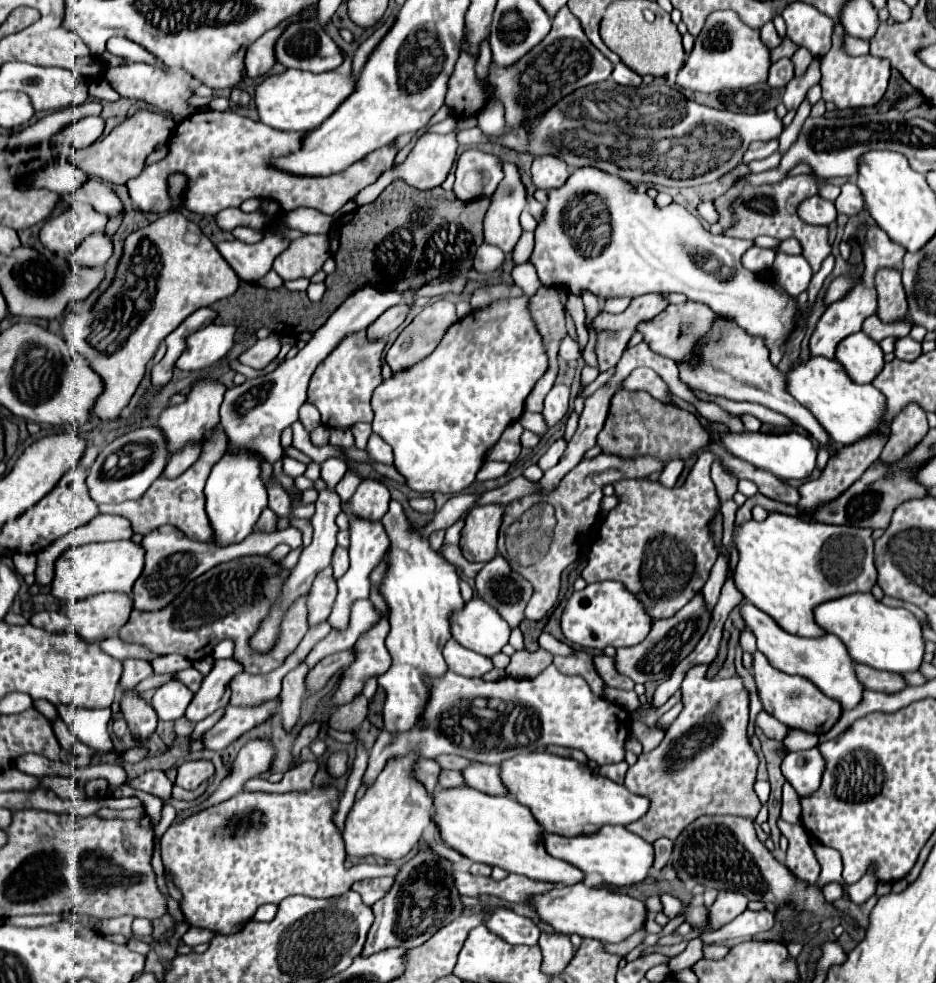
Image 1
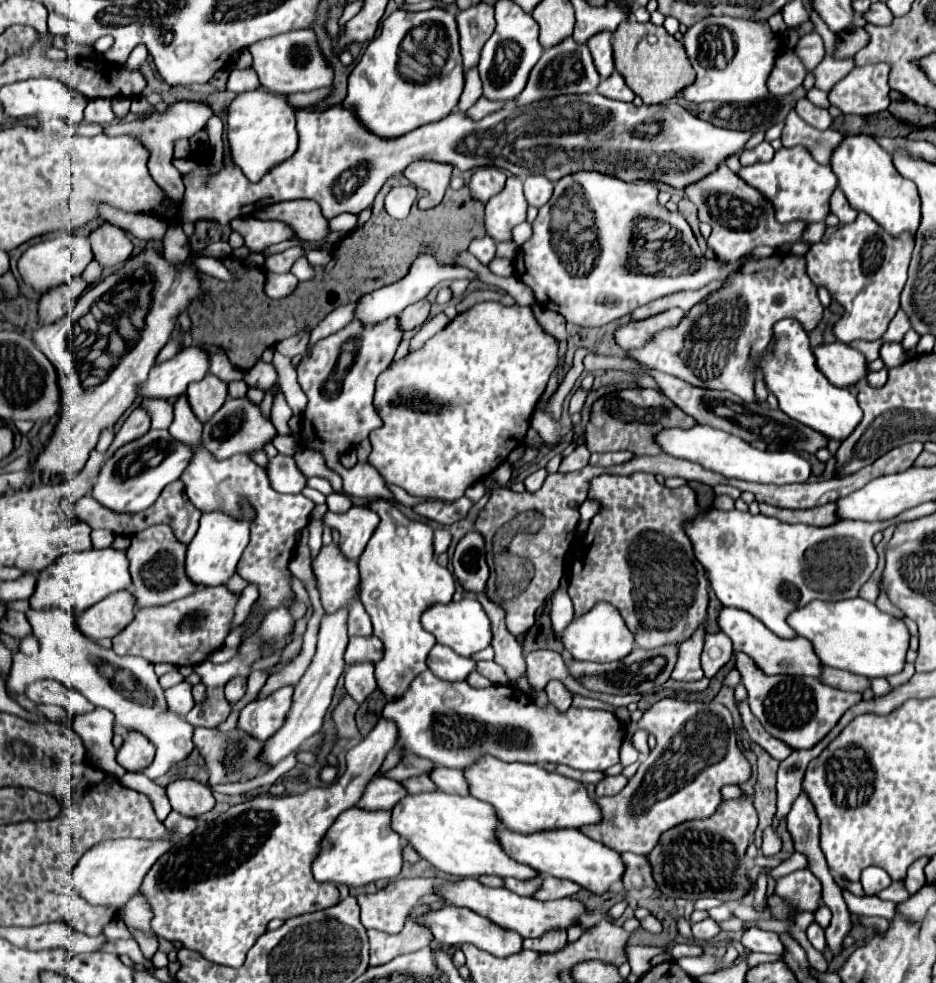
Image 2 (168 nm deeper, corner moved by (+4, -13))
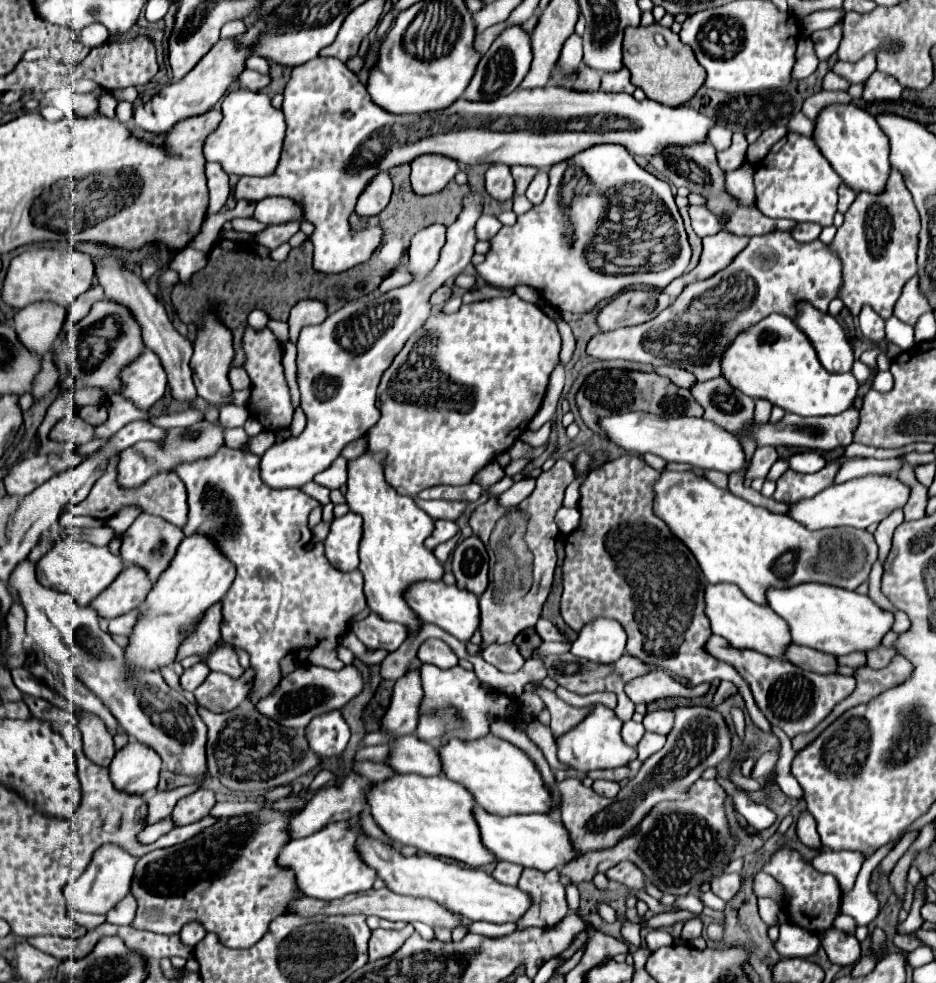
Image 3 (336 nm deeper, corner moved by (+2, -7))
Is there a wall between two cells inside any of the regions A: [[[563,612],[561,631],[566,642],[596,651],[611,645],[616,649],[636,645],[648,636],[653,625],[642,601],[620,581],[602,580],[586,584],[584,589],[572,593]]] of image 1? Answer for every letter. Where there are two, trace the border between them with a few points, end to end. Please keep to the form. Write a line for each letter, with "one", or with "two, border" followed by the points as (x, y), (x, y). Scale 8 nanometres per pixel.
A: one

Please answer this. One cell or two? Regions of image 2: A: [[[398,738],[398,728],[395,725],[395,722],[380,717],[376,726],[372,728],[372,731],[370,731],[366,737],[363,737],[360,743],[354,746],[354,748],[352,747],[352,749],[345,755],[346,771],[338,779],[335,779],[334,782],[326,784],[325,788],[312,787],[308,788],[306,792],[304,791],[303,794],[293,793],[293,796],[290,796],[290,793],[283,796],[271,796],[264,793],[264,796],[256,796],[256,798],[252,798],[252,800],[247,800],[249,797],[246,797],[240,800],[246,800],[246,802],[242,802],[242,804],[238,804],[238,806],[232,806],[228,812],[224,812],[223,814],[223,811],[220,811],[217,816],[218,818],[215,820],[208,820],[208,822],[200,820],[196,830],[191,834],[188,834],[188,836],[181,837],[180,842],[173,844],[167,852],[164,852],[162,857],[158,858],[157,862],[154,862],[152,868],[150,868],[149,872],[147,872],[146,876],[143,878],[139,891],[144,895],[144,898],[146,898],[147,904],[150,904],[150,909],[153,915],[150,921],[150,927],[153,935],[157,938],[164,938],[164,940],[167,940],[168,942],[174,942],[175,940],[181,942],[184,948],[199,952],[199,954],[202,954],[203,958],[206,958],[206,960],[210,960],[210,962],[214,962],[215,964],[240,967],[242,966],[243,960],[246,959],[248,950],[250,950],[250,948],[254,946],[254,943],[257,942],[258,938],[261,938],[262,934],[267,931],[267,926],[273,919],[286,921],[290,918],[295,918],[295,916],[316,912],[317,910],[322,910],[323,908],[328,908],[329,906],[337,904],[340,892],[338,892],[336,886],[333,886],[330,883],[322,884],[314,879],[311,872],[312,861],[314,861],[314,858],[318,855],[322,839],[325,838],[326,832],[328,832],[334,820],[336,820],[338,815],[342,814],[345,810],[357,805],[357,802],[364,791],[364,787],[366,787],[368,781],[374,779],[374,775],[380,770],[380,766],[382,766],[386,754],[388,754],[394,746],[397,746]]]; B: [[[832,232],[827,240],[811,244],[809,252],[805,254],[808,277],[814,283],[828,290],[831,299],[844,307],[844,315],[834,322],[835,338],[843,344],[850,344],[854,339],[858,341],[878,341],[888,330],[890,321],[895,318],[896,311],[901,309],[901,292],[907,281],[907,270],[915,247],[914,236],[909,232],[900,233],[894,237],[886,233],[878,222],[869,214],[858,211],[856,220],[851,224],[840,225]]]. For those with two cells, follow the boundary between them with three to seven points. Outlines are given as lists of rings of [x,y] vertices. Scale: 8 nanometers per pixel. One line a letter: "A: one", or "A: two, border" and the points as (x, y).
A: one
B: one

